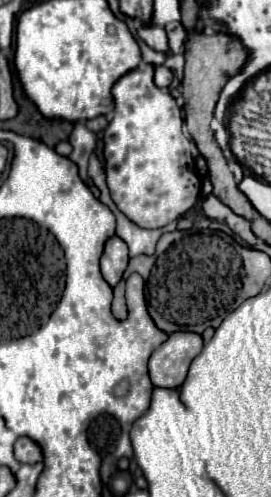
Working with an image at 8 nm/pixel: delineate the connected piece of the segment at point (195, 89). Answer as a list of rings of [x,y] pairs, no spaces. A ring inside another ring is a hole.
[[[189,24],[189,38],[185,42],[185,76],[183,76],[183,98],[185,98],[185,124],[187,130],[193,138],[193,142],[197,144],[201,156],[207,160],[207,168],[209,168],[209,180],[213,184],[213,194],[223,202],[223,204],[235,204],[235,200],[243,200],[243,196],[239,196],[239,188],[237,182],[231,174],[231,170],[227,168],[225,156],[221,152],[221,148],[215,142],[215,134],[211,132],[211,118],[213,118],[213,110],[217,104],[217,96],[221,92],[221,88],[225,86],[225,82],[235,76],[237,72],[241,72],[243,64],[247,62],[249,52],[247,48],[243,48],[241,40],[237,36],[229,36],[223,32],[217,32],[213,36],[205,36],[203,32],[197,32],[191,24]]]

